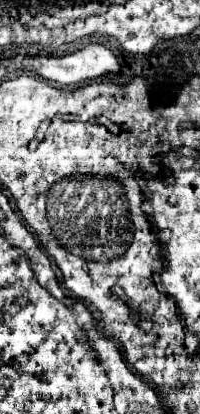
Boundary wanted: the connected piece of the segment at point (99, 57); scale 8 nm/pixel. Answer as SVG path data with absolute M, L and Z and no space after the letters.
M91 43L81 51L65 57L31 57L31 71L47 81L57 81L63 85L91 81L109 73L119 73L121 63L115 53L103 45Z

